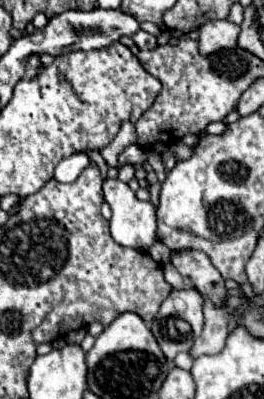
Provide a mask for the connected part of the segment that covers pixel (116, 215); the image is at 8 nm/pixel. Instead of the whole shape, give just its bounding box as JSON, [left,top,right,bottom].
[104,179,156,251]

